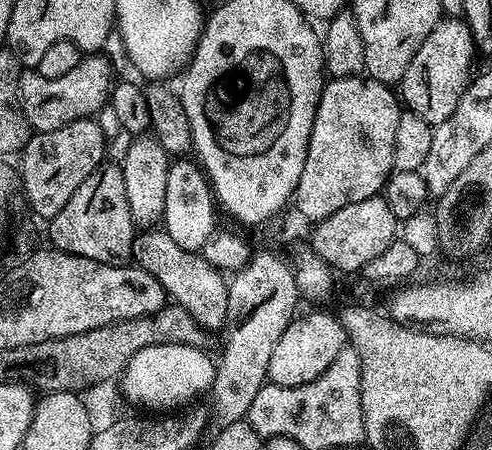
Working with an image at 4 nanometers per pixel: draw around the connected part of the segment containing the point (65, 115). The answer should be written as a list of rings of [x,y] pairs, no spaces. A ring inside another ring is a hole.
[[[97,52],[90,53],[82,62],[74,64],[70,70],[48,78],[37,68],[29,68],[21,76],[21,108],[30,127],[37,132],[51,132],[63,128],[63,124],[80,118],[93,118],[101,109],[106,109],[115,85],[113,66]]]

